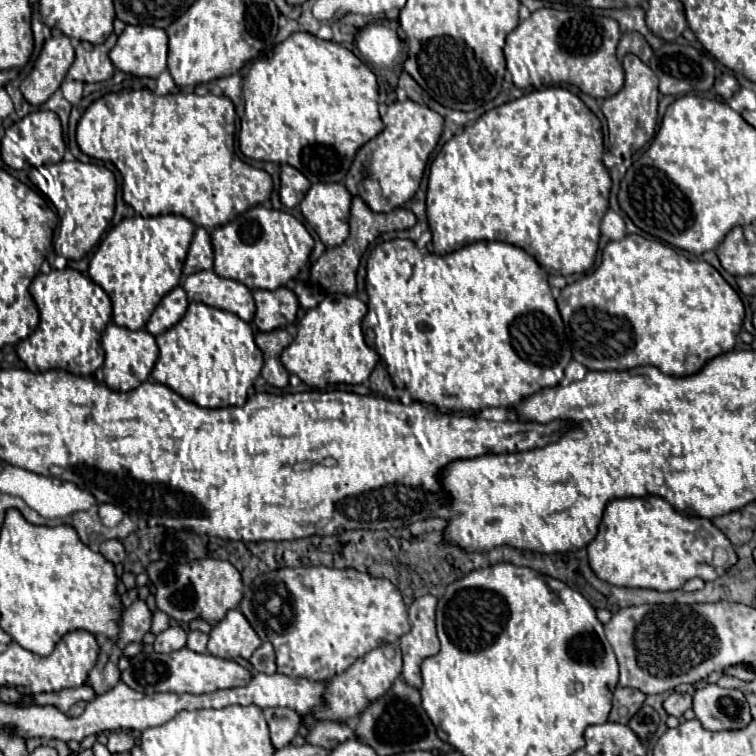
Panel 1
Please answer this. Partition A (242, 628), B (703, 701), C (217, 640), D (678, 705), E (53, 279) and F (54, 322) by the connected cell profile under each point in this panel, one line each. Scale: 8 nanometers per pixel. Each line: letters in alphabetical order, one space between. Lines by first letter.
A C
B
D
E F

